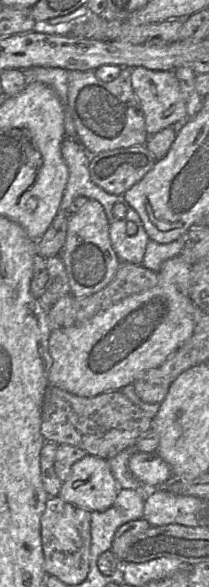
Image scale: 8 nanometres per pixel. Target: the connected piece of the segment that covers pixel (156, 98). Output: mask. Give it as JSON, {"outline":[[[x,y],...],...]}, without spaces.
{"outline":[[[142,66],[134,67],[131,69],[131,83],[144,113],[145,127],[149,136],[189,118],[180,84],[173,70],[160,71]]]}

